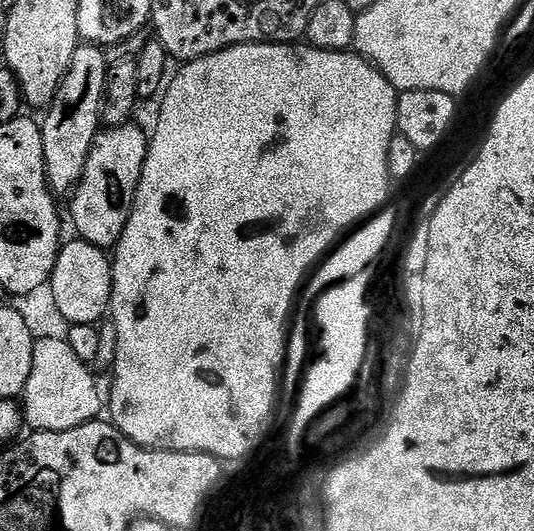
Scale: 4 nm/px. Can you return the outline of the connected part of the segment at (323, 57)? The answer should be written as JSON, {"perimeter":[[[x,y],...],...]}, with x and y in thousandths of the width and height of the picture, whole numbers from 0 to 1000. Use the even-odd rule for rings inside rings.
{"perimeter":[[[483,81],[478,85],[431,85],[427,92],[397,100],[386,107],[375,107],[363,115],[341,121],[331,137],[331,147],[315,154],[301,190],[301,215],[294,220],[294,245],[283,250],[279,288],[272,296],[272,313],[264,343],[253,367],[253,382],[245,405],[238,412],[238,427],[230,443],[219,454],[215,475],[208,484],[212,501],[212,565],[208,569],[208,599],[212,597],[212,620],[219,625],[219,674],[212,680],[212,734],[200,740],[200,778],[208,787],[208,798],[227,814],[238,827],[245,827],[266,846],[322,846],[326,853],[350,849],[352,853],[391,853],[397,861],[423,864],[421,861],[444,861],[455,864],[463,849],[474,838],[481,838],[491,821],[485,802],[493,797],[493,782],[504,772],[504,746],[507,744],[507,714],[515,708],[519,678],[522,676],[521,627],[528,606],[530,578],[537,578],[537,559],[549,550],[552,531],[564,527],[571,516],[571,505],[579,505],[588,484],[607,480],[612,458],[624,454],[624,444],[639,439],[639,429],[669,416],[691,394],[706,394],[713,379],[723,371],[732,352],[728,316],[725,315],[725,292],[732,277],[732,262],[745,249],[743,239],[743,185],[745,169],[723,149],[717,139],[680,107],[670,107],[667,98],[648,96],[629,100],[627,96],[605,96],[588,92],[577,81],[536,81],[532,85],[507,85]]]}

